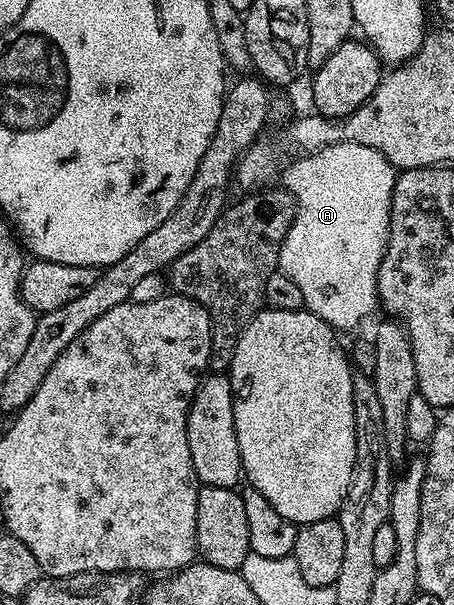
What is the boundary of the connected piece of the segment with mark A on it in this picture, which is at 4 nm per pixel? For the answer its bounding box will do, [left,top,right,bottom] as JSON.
[278,141,398,330]

